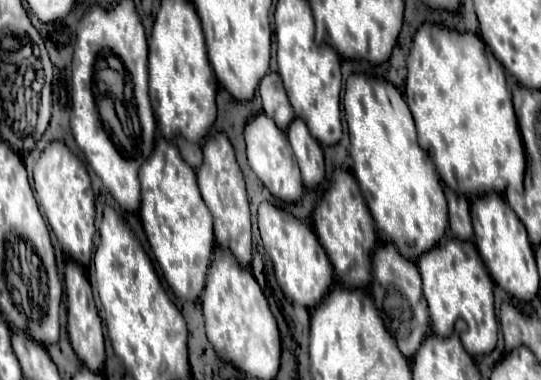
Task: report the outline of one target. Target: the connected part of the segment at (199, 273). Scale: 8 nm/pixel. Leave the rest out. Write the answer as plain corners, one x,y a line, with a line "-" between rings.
160,137
151,156
139,168
141,222
155,260
177,298
199,300
215,248
213,218
199,196
193,168
183,162
177,146

